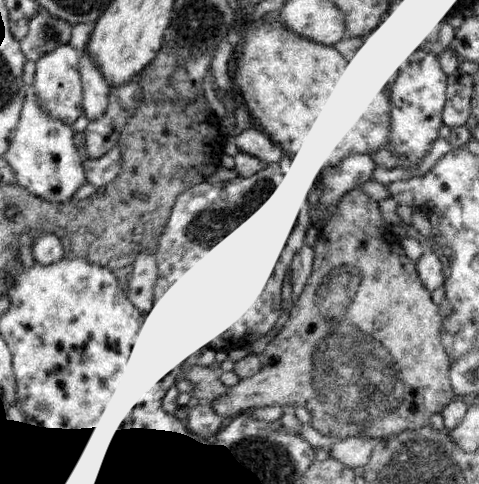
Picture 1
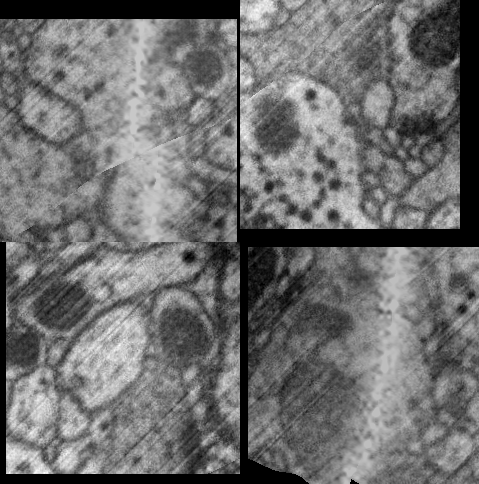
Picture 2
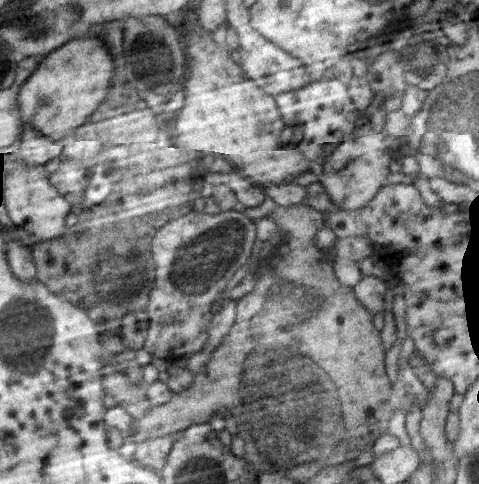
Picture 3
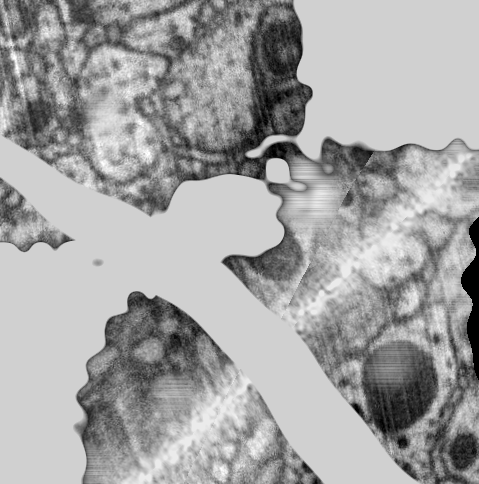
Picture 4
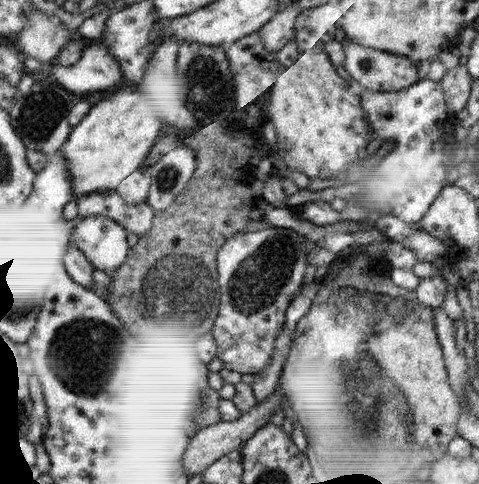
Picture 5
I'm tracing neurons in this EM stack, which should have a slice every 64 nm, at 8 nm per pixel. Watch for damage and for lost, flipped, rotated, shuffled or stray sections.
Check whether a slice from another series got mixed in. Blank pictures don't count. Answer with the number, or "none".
none

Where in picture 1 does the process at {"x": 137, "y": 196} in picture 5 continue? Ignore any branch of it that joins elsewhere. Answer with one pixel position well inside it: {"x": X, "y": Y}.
{"x": 97, "y": 93}

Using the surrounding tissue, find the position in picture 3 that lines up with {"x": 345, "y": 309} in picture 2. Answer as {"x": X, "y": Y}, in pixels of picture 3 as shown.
{"x": 313, "y": 289}

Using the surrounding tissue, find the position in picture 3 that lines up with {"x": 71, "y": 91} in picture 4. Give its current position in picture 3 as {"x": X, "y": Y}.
{"x": 359, "y": 126}

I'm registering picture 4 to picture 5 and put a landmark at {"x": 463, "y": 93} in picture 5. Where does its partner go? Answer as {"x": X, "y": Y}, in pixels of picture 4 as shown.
{"x": 67, "y": 59}

